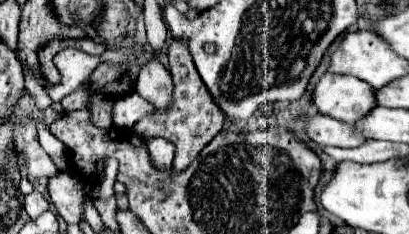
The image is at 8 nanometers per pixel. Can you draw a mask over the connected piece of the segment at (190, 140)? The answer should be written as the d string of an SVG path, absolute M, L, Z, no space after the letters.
M172 43L168 49L168 61L170 61L170 73L174 79L174 103L170 111L156 111L154 115L148 115L140 119L132 129L142 137L164 137L166 141L176 145L176 171L184 171L196 157L198 153L214 139L214 135L222 129L224 125L224 113L214 105L214 99L210 97L210 91L206 89L204 81L198 77L198 71L194 69L192 57L188 53L188 47L184 43Z

